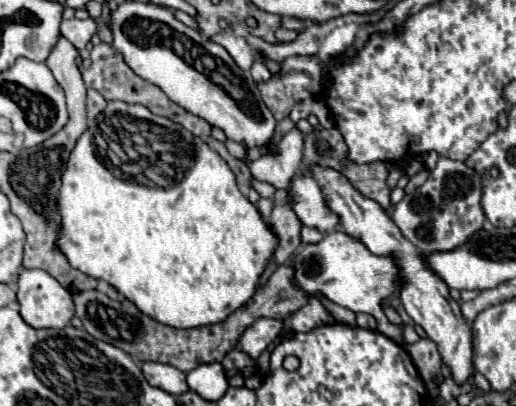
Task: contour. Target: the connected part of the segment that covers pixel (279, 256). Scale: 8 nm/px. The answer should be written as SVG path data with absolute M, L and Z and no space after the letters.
M278 190L274 194L274 210L270 216L270 226L272 226L274 234L280 238L280 246L274 252L274 260L278 264L284 264L292 258L292 254L302 244L302 240L300 240L302 222L298 220L296 212L292 210L290 190Z

